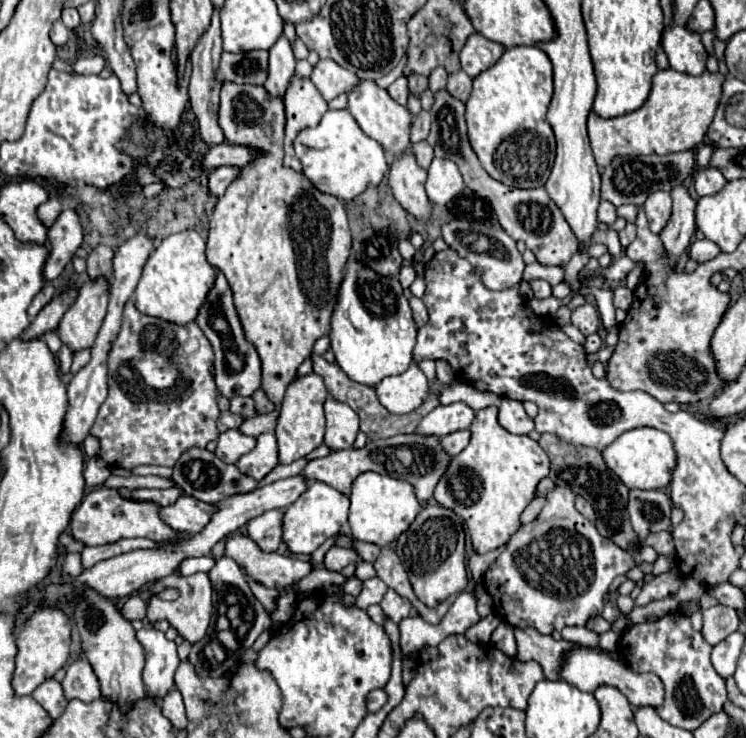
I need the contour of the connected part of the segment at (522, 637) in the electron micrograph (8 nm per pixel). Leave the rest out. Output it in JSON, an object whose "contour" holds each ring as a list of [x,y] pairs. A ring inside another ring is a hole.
{"contour":[[[513,626],[513,632],[517,638],[517,648],[519,648],[517,660],[521,660],[521,662],[535,660],[543,668],[543,674],[547,680],[557,680],[563,652],[575,648],[575,644],[537,634],[537,630],[533,630],[533,628]]]}

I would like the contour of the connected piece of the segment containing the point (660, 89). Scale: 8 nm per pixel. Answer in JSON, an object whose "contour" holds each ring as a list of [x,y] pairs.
{"contour":[[[673,68],[659,70],[653,76],[653,88],[647,102],[639,110],[607,120],[591,112],[587,118],[587,132],[597,166],[605,168],[617,154],[639,156],[693,150],[703,142],[705,132],[715,116],[725,78],[727,76],[709,70],[705,70],[701,76],[691,76]]]}

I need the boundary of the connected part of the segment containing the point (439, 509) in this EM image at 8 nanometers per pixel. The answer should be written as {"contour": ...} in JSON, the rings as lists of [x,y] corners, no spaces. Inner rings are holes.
{"contour":[[[425,506],[413,524],[399,536],[397,556],[401,558],[415,594],[425,606],[433,608],[451,594],[459,594],[467,586],[465,570],[465,530],[461,518],[445,506]]]}

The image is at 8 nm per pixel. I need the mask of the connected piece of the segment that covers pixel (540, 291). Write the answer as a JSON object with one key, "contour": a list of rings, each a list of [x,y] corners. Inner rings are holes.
{"contour":[[[531,280],[531,290],[535,298],[549,298],[551,296],[551,286],[545,280]]]}

